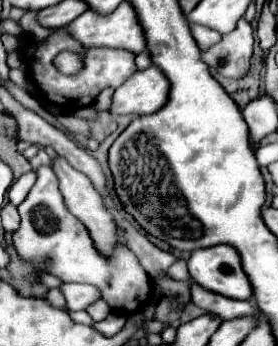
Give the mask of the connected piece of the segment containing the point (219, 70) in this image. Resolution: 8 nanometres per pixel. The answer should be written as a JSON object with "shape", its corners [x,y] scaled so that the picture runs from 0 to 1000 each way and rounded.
{"shape":[[[867,55],[853,84],[802,101],[788,124],[730,153],[730,176],[752,188],[766,217],[802,217],[817,228],[867,228],[896,205],[896,176],[910,159],[910,84]]]}

